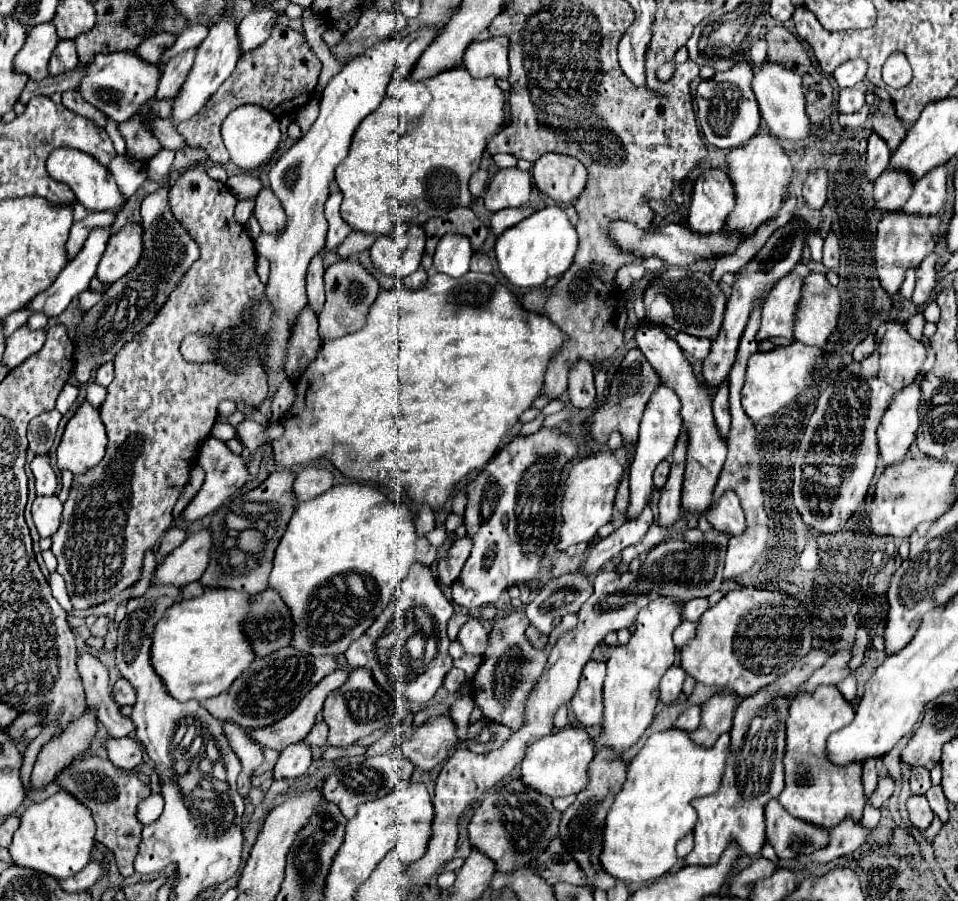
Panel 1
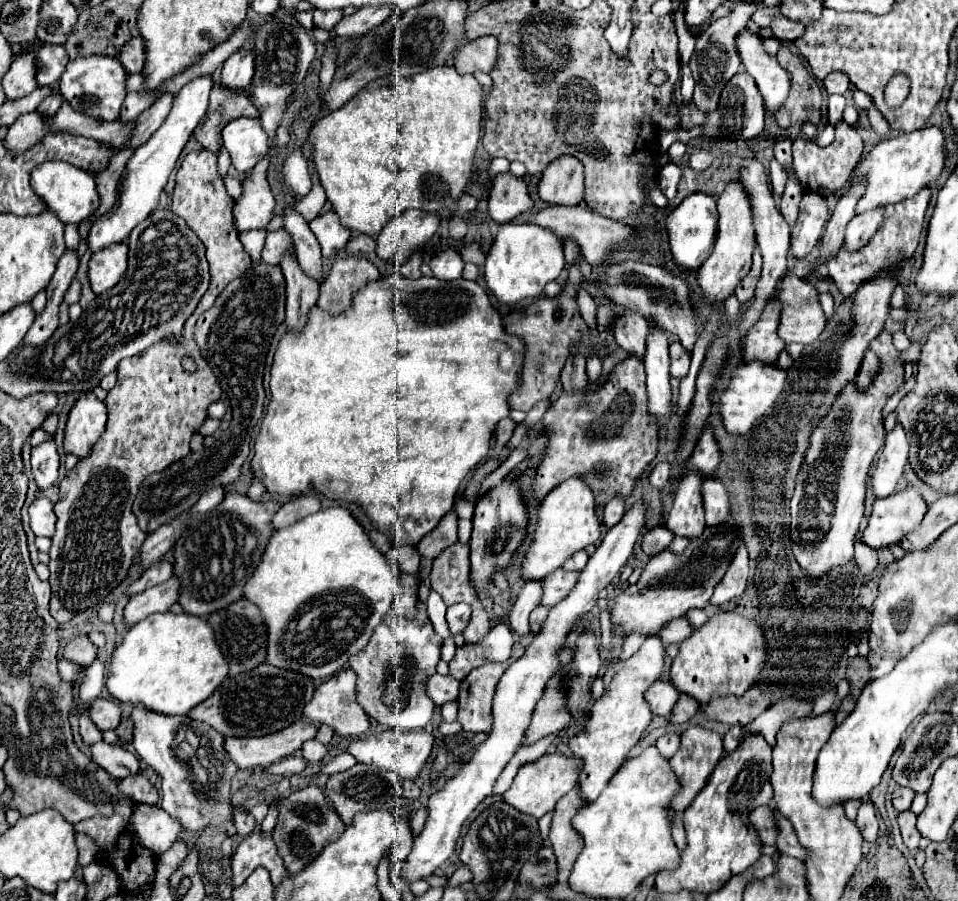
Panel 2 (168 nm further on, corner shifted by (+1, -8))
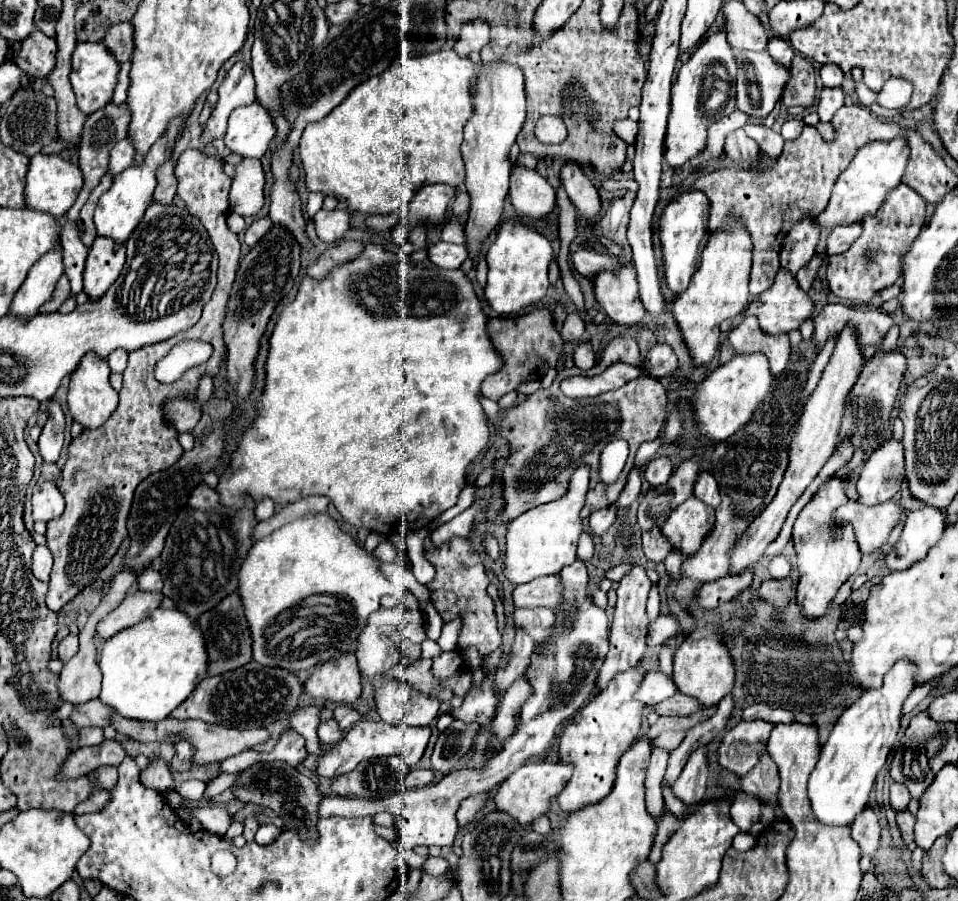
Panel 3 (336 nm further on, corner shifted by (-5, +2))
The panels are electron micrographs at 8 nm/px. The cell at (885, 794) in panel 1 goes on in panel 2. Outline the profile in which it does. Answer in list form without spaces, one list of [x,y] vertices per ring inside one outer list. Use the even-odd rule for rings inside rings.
[[[871,799],[865,801],[865,803],[859,807],[857,825],[859,825],[861,833],[863,833],[863,839],[869,841],[869,843],[875,843],[879,825],[877,825],[877,809],[875,809],[875,805],[873,805]]]

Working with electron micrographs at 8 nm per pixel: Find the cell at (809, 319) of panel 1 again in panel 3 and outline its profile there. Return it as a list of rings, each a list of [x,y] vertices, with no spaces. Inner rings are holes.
[[[781,269],[777,273],[775,283],[771,285],[771,289],[767,289],[765,293],[761,293],[761,297],[755,297],[747,305],[747,309],[745,309],[743,315],[745,317],[747,315],[757,317],[759,319],[759,327],[761,327],[763,333],[767,333],[767,335],[779,335],[779,333],[789,333],[793,329],[799,329],[799,325],[813,315],[813,303],[811,303],[809,295],[799,289],[795,277],[791,277],[791,273],[787,273],[787,271]]]

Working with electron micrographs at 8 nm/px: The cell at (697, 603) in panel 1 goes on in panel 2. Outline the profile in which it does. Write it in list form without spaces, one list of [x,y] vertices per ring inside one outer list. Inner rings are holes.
[[[687,617],[673,619],[673,621],[669,621],[669,623],[659,631],[661,639],[665,639],[665,645],[669,645],[669,643],[681,643],[681,641],[685,641],[691,633],[693,633],[693,627],[691,627],[691,623],[689,623]]]

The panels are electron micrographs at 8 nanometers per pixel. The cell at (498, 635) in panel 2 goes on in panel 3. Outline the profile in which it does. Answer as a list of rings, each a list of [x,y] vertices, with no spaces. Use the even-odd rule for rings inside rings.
[[[453,651],[449,653],[441,653],[439,657],[433,659],[433,665],[431,665],[431,675],[439,681],[451,677],[459,667],[461,667],[463,661],[459,661],[459,657],[455,657]]]

